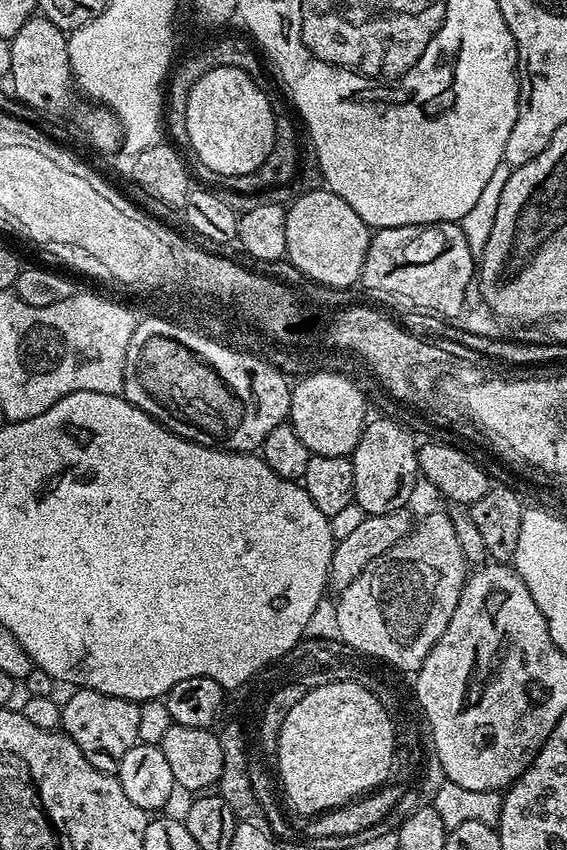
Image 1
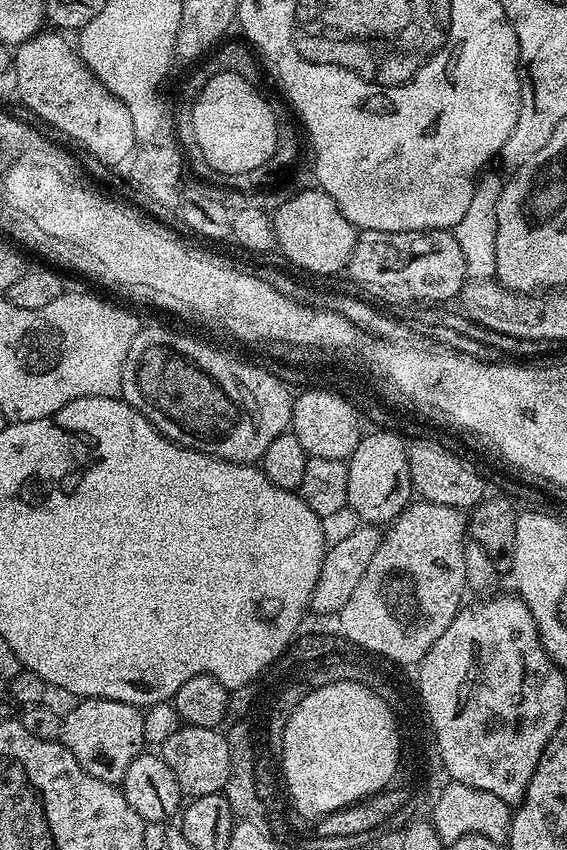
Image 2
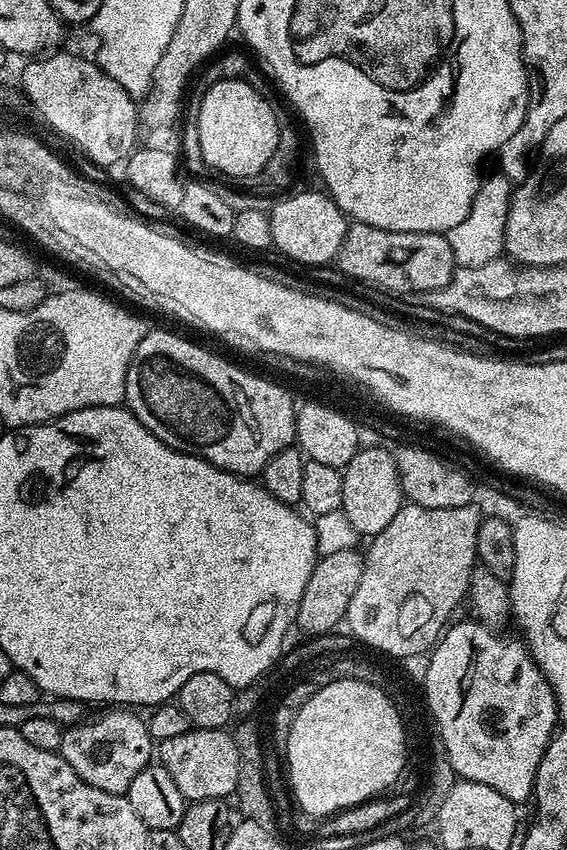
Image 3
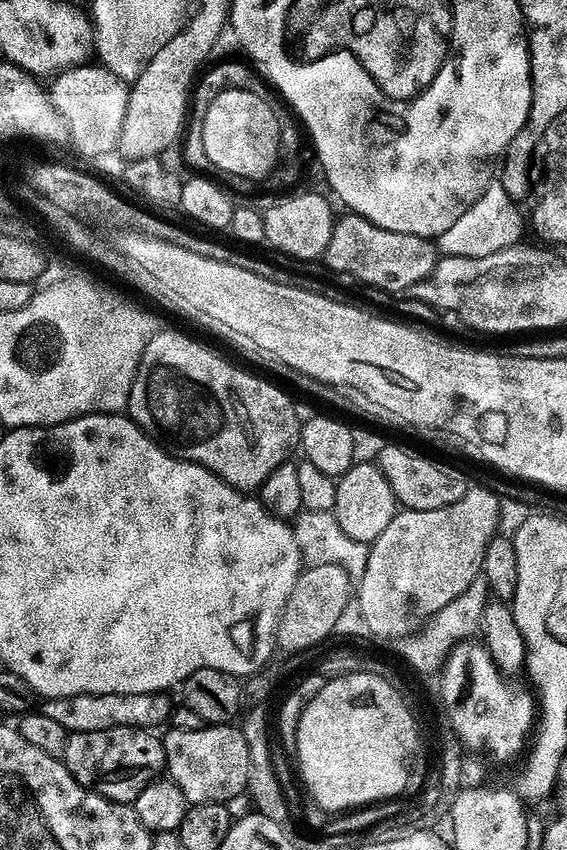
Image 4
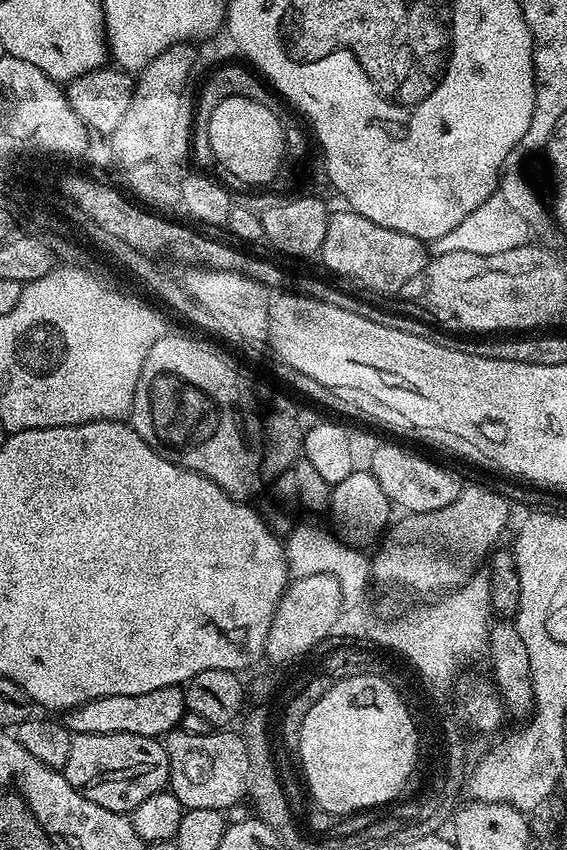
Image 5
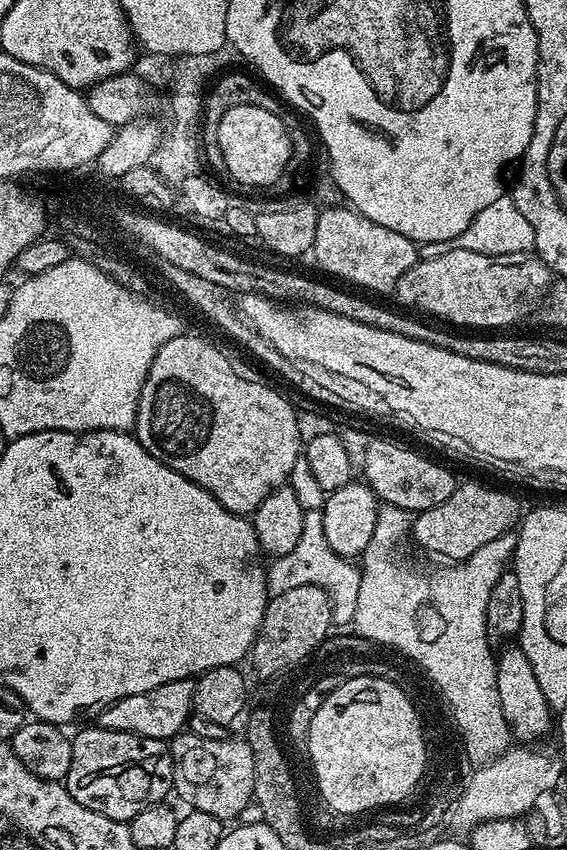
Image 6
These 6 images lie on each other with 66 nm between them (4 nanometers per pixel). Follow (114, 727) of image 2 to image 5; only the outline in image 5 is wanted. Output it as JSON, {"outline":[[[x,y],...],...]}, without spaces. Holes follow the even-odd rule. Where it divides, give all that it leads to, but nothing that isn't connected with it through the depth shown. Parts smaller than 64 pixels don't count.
{"outline":[[[75,734],[70,742],[70,758],[66,758],[66,766],[62,769],[64,777],[90,802],[98,802],[98,806],[106,806],[106,810],[130,814],[150,794],[158,794],[169,787],[168,755],[163,743],[155,736],[142,734]]]}

